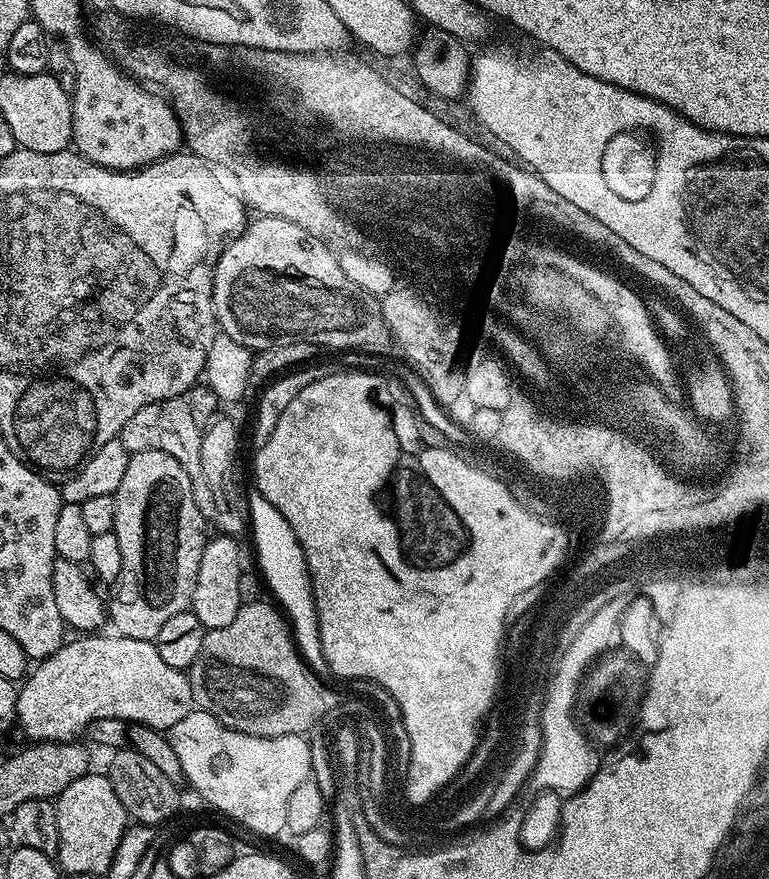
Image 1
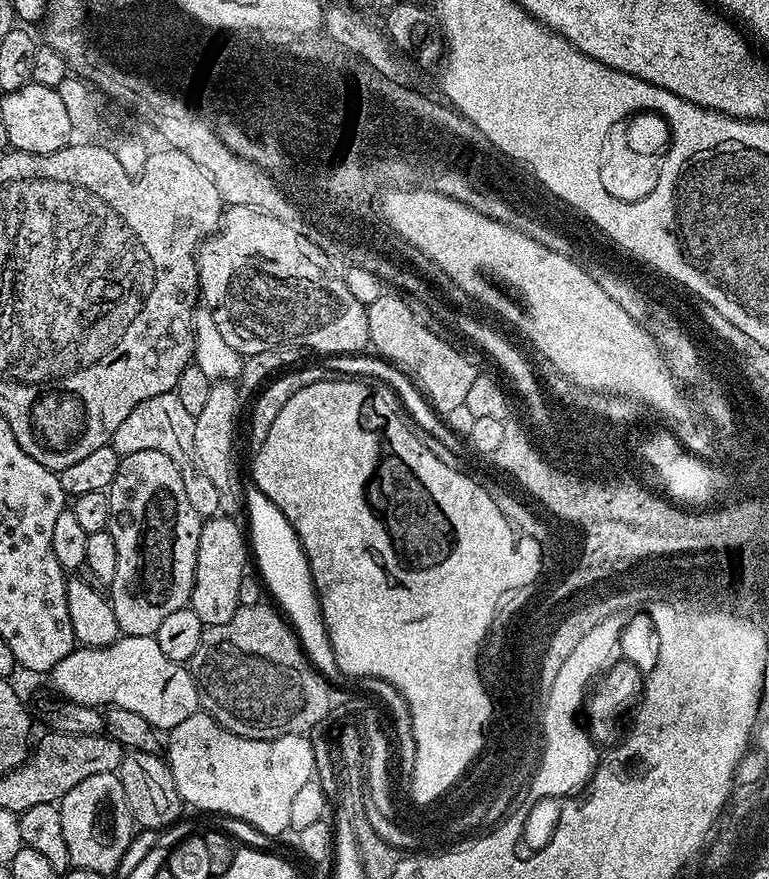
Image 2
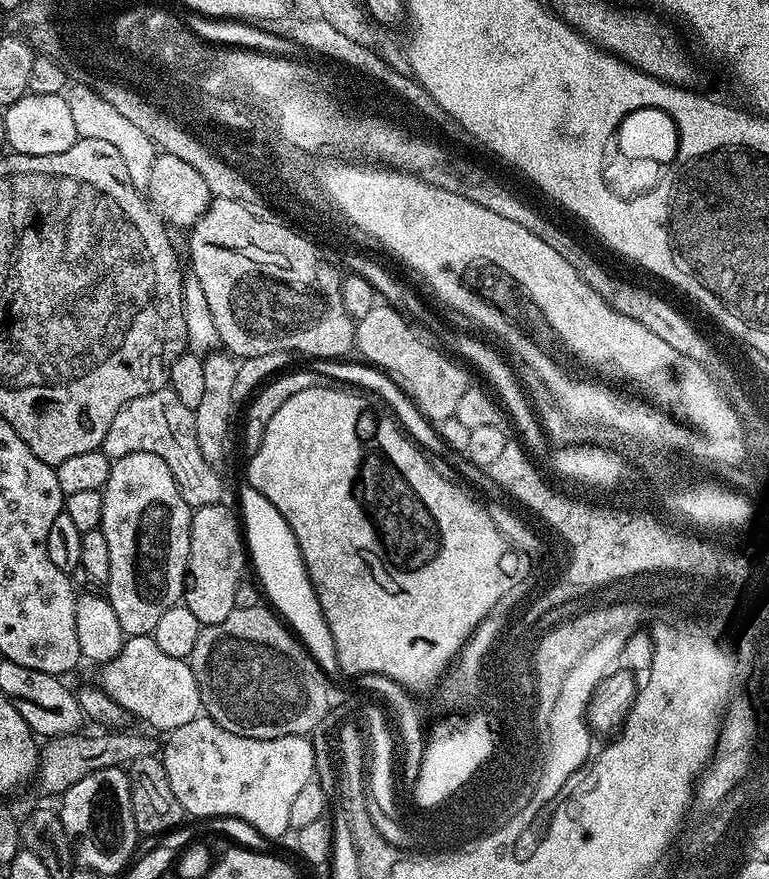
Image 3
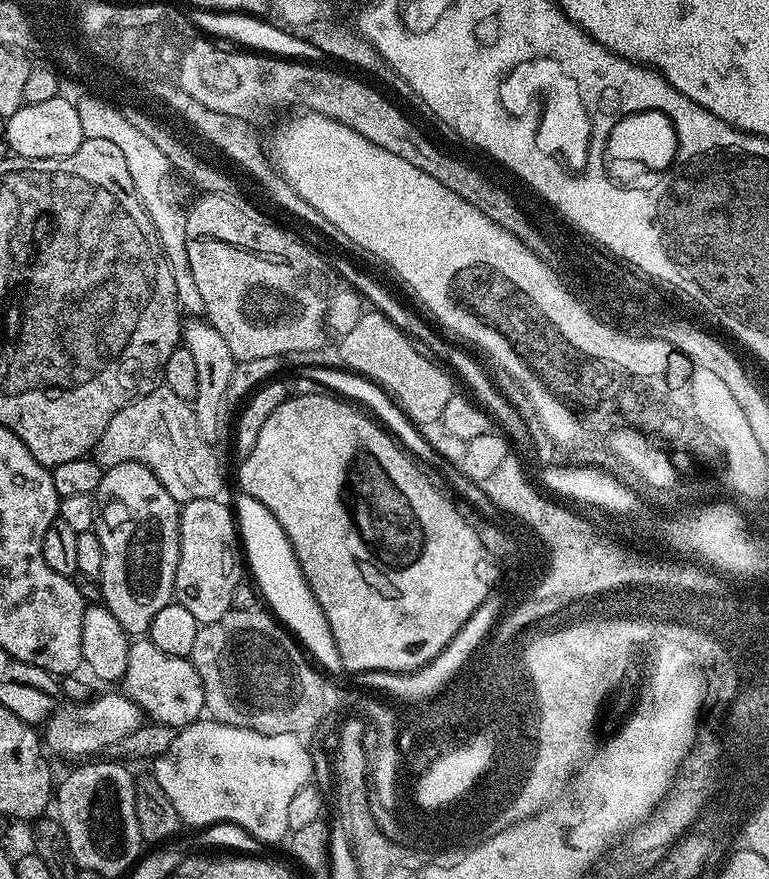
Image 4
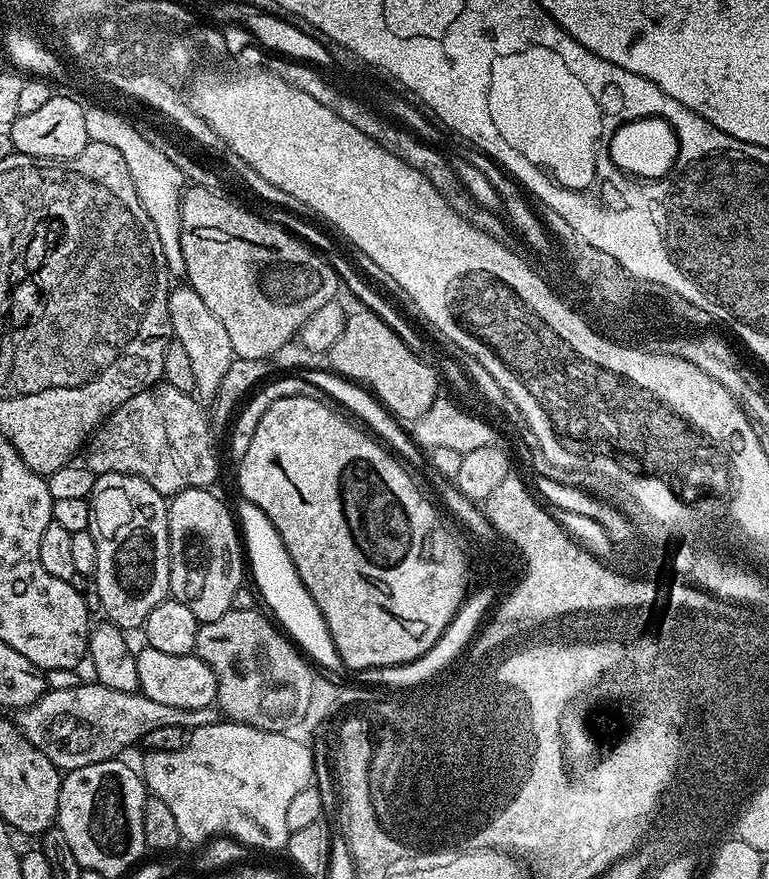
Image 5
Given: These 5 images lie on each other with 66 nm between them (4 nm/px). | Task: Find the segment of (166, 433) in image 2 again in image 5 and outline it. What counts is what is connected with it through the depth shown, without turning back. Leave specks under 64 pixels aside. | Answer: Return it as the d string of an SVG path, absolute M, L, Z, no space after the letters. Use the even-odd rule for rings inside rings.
M167 382L153 384L151 388L134 394L122 406L118 406L99 429L92 433L87 445L86 463L97 476L117 472L140 476L165 498L171 498L187 488L211 489L216 480L216 452L212 449L214 433L209 417L202 409L201 401L190 392L183 392Z

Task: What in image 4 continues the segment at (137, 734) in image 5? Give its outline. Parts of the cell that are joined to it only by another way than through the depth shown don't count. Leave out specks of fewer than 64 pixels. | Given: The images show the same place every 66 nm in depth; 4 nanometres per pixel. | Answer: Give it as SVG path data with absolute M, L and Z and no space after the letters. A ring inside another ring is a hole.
M123 691L108 692L105 696L96 694L88 701L80 703L64 702L57 707L56 711L48 717L42 728L42 736L46 741L46 748L53 757L56 756L84 756L80 758L96 758L107 750L115 749L122 738L130 738L136 730L146 723L146 713L129 696L124 695Z

